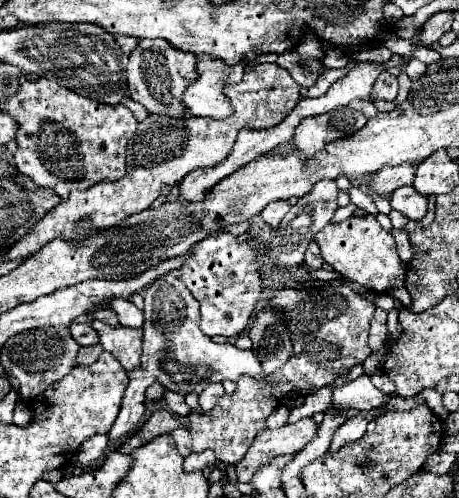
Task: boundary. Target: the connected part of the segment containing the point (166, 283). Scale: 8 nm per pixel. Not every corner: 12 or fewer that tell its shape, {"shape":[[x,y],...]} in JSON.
{"shape":[[174,274],[146,290],[142,364],[110,444],[142,420],[152,382],[178,394],[264,378],[252,350],[214,344]]}

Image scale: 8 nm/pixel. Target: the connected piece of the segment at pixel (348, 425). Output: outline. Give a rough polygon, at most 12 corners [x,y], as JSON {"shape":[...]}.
{"shape":[[372,416],[348,418],[332,438],[330,454],[364,436]]}

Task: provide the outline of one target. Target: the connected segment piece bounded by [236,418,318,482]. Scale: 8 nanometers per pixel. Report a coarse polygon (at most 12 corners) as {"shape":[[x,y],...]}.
{"shape":[[312,418],[260,430],[236,466],[238,482],[278,454],[298,454],[316,434]]}

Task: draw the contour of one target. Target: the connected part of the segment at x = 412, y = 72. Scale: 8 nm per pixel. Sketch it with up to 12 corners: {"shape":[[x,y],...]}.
{"shape":[[410,60],[406,74],[418,80],[426,74],[426,64],[420,60]]}

